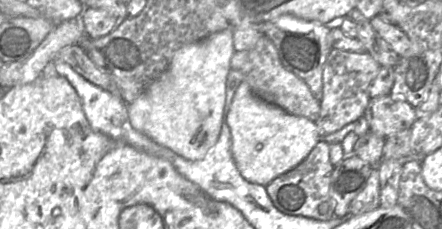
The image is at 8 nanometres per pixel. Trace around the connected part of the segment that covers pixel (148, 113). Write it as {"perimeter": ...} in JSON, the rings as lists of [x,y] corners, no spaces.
{"perimeter":[[[231,28],[180,47],[167,69],[127,105],[132,127],[187,160],[203,159],[221,132],[226,80],[234,51]]]}

